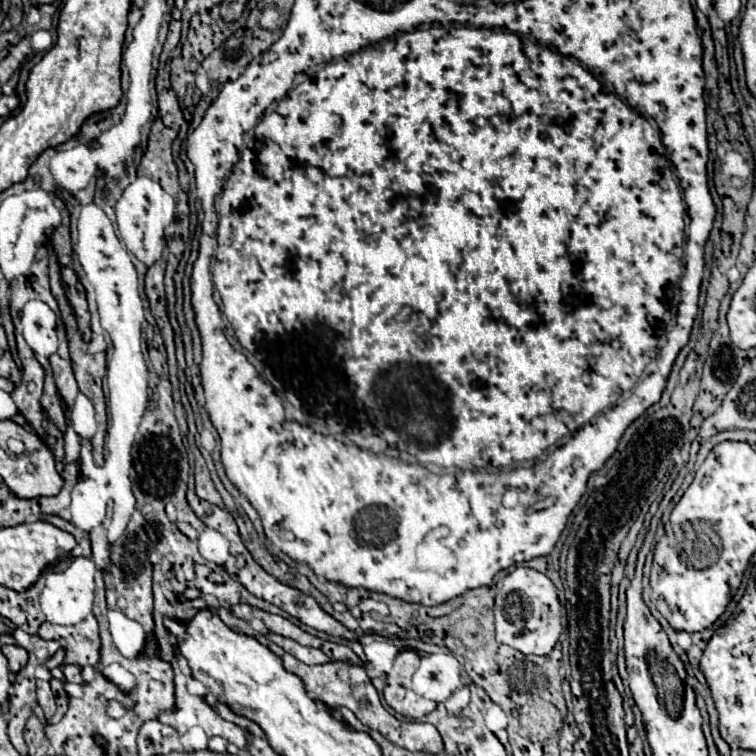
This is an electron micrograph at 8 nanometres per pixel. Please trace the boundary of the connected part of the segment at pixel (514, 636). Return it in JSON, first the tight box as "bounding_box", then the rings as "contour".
{"bounding_box":[495,566,564,654],"contour":[[[517,566],[503,578],[501,592],[495,596],[495,632],[501,644],[507,644],[523,654],[549,654],[564,630],[562,605],[555,584],[541,572]]]}

